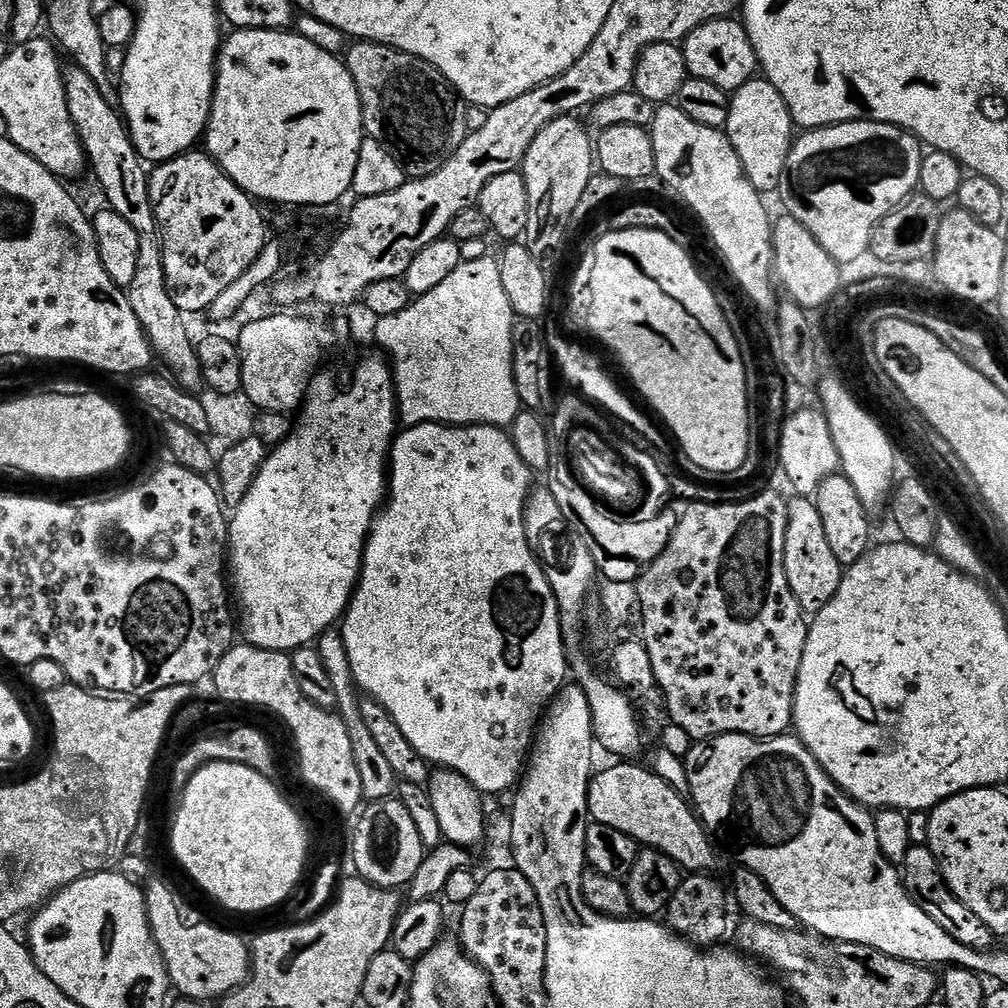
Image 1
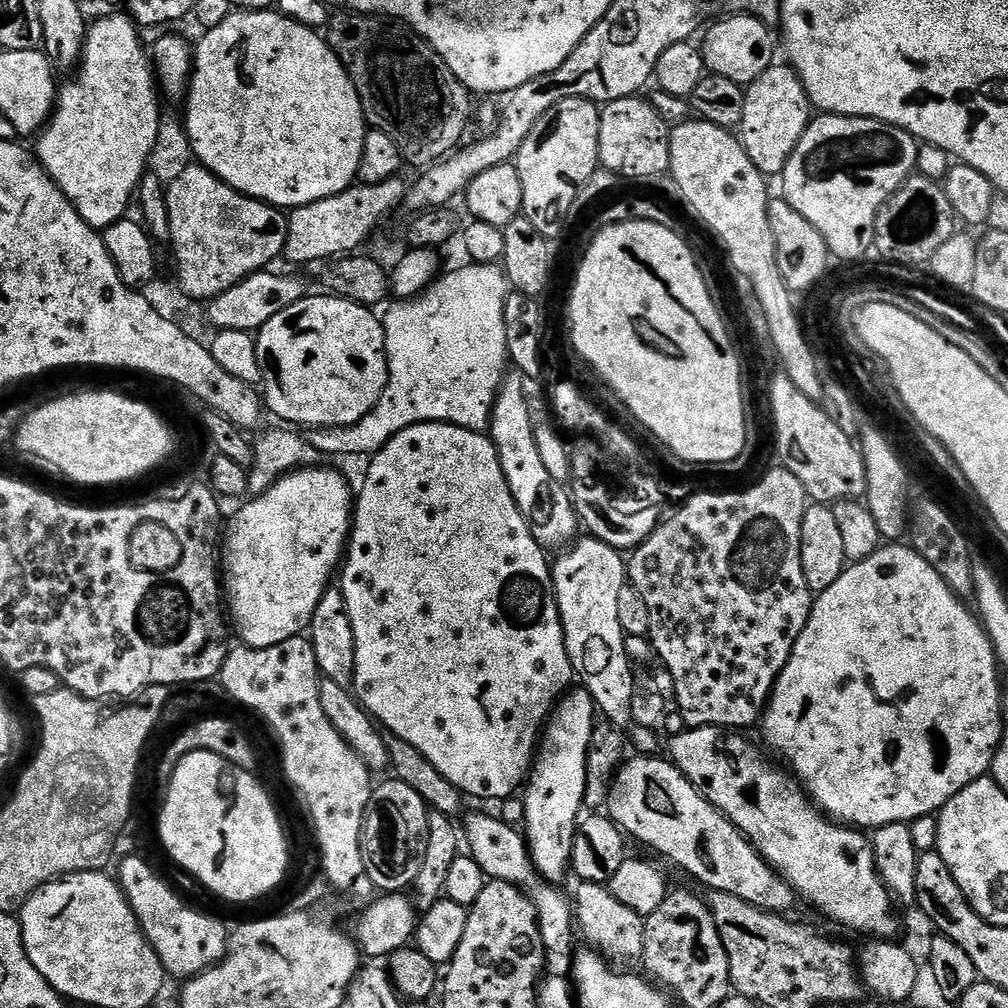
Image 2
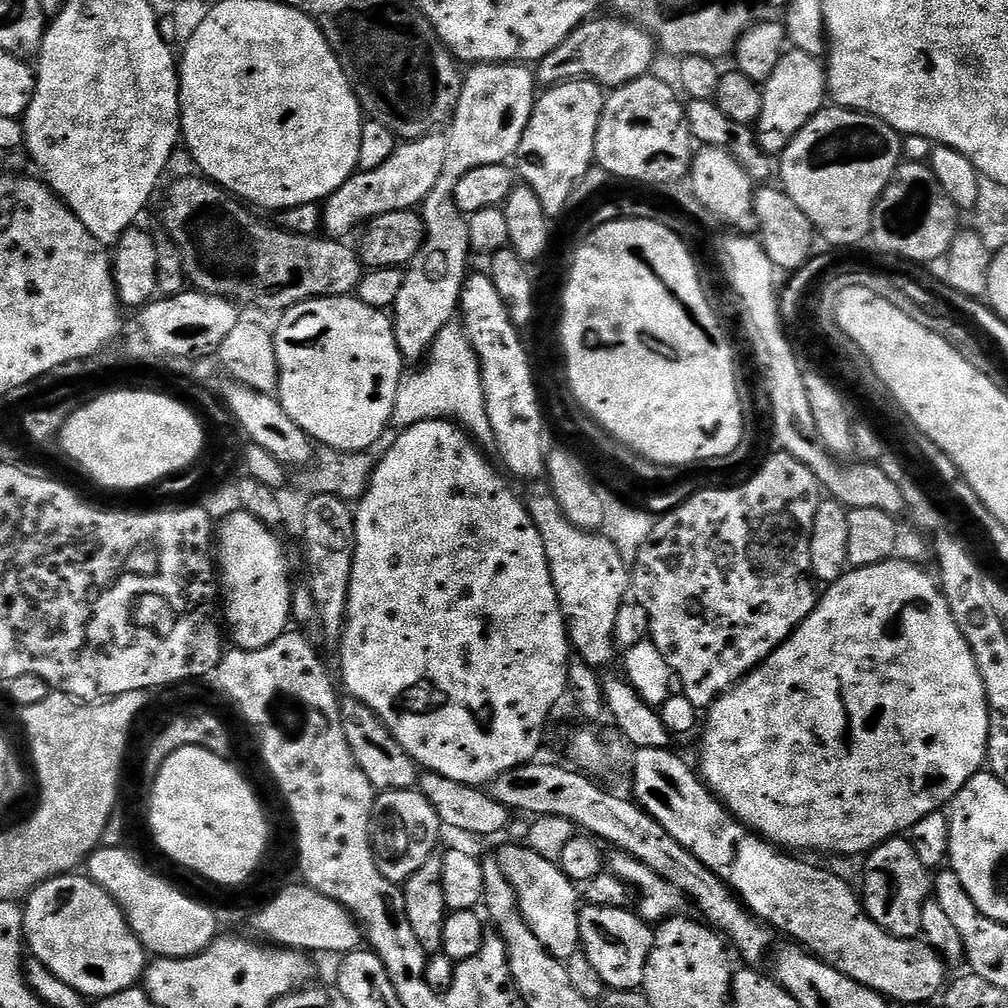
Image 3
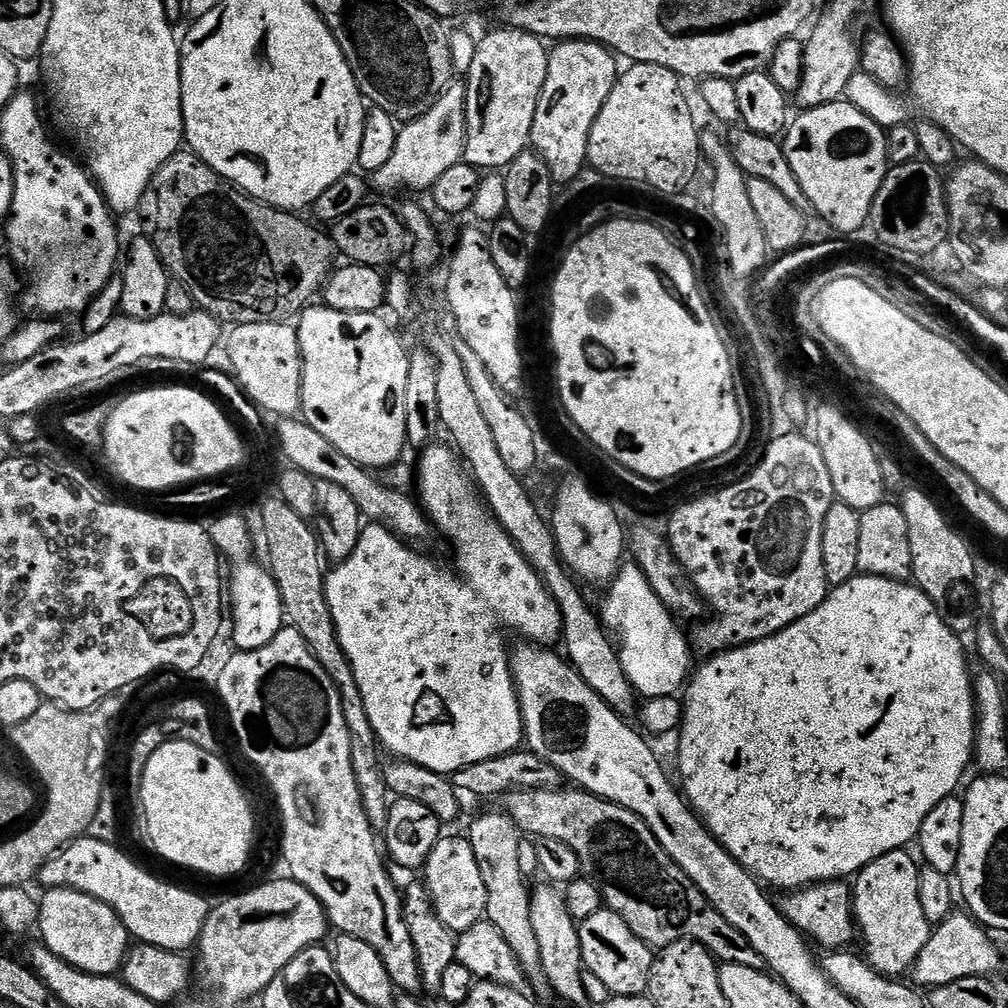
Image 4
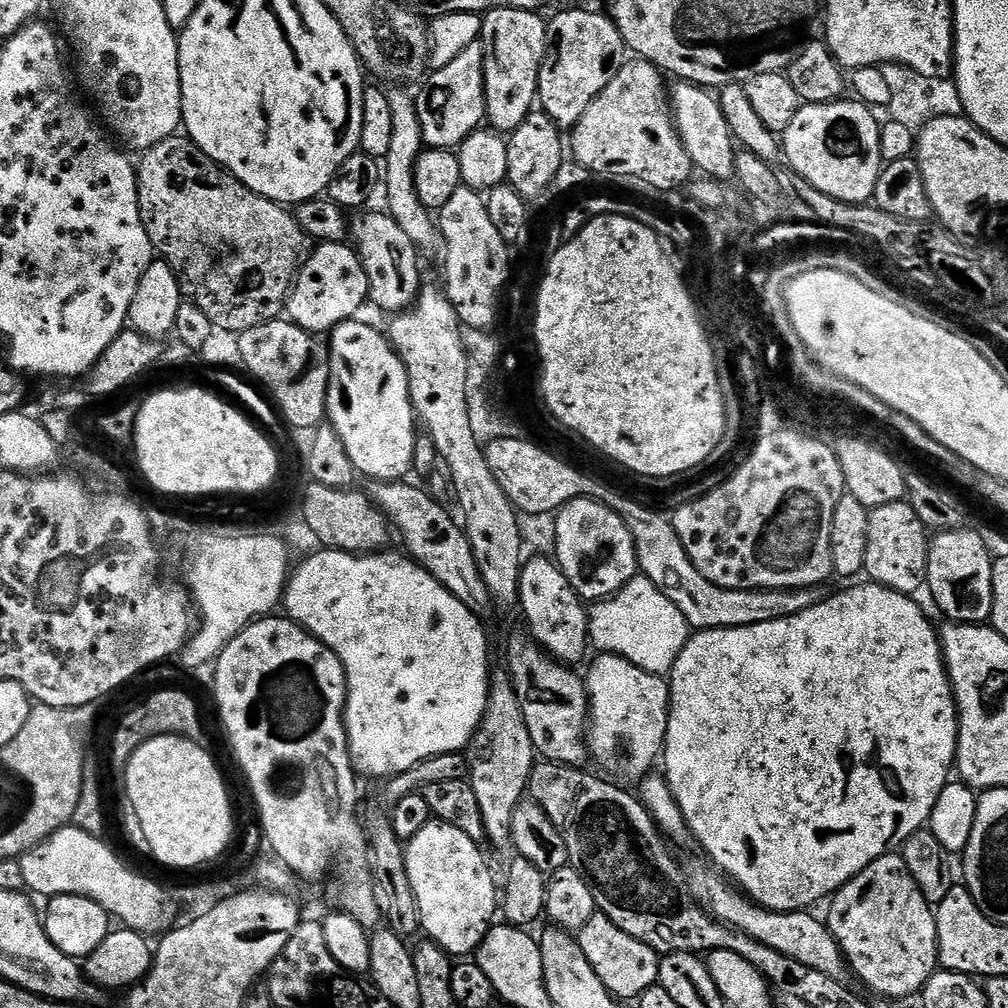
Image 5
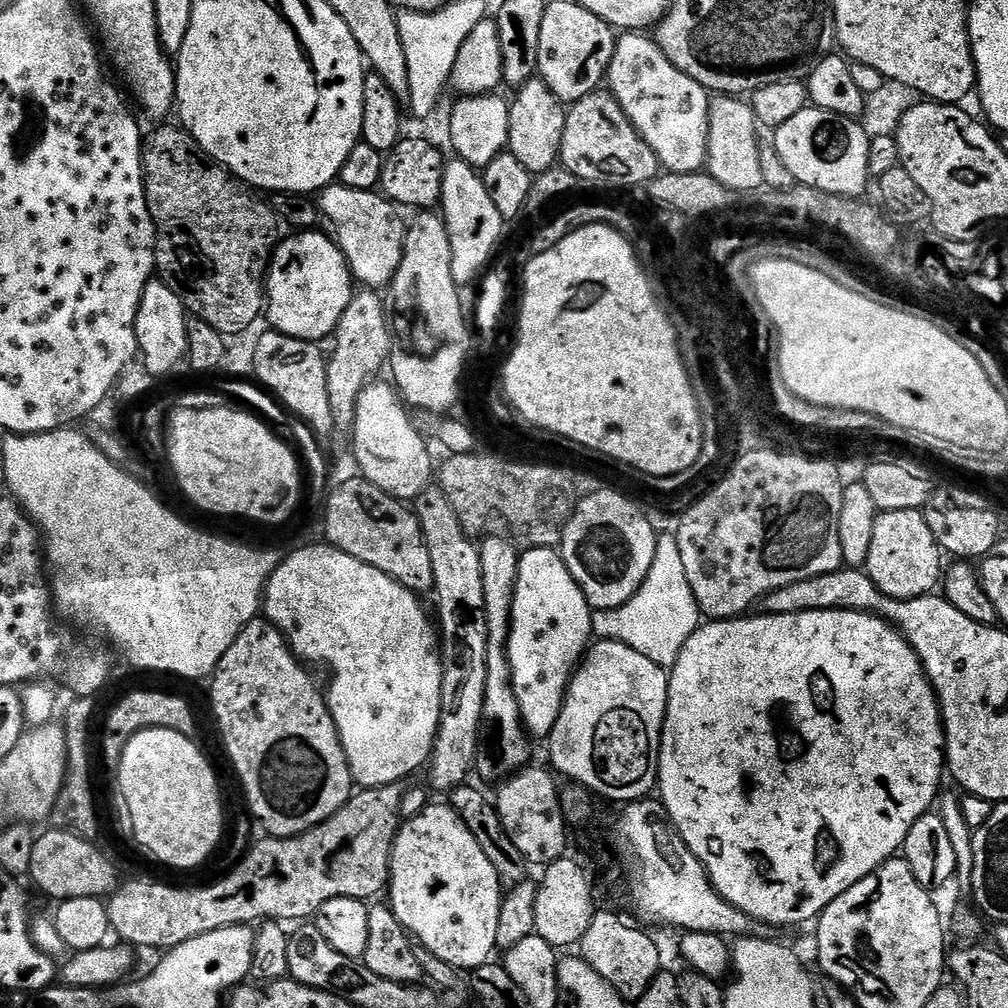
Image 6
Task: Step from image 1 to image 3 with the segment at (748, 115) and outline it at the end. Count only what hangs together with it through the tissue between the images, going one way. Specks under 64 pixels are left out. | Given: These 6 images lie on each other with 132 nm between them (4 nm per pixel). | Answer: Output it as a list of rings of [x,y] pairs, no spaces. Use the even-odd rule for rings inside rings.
[[[799,50],[785,51],[774,66],[774,74],[762,84],[762,114],[754,125],[762,150],[783,154],[792,139],[825,107],[827,91],[826,68],[817,57]]]

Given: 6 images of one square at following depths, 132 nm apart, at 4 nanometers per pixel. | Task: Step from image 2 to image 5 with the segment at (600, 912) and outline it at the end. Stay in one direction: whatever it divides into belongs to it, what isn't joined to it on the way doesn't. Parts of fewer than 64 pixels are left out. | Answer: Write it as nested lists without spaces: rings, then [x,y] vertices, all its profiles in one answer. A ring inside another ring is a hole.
[[[597,914],[582,926],[578,933],[582,954],[594,966],[594,974],[602,978],[602,986],[611,992],[617,1001],[635,1001],[647,988],[653,987],[660,978],[661,957],[650,946],[638,942],[626,930],[614,926],[609,916]]]

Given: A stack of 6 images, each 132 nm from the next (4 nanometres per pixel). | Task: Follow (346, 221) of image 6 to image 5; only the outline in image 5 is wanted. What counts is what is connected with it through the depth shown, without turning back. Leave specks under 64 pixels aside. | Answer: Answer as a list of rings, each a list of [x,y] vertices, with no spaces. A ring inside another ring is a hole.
[[[364,210],[359,213],[357,220],[353,219],[350,224],[350,240],[354,245],[357,256],[360,257],[362,266],[366,270],[366,278],[368,279],[368,300],[376,303],[382,311],[387,314],[399,314],[412,307],[416,302],[416,297],[422,287],[420,281],[420,264],[416,261],[418,249],[410,242],[410,238],[406,238],[406,233],[402,230],[402,226],[398,226],[398,222],[394,222],[394,218],[389,216],[387,211],[368,212],[372,210]]]

